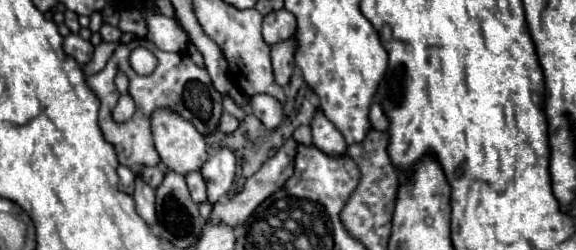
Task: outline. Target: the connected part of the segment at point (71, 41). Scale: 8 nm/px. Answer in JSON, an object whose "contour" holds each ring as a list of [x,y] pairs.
{"contour":[[[68,35],[64,39],[64,51],[74,57],[80,65],[86,65],[90,61],[90,55],[94,53],[94,47],[90,41],[82,39],[80,35]]]}

